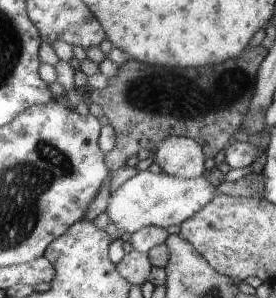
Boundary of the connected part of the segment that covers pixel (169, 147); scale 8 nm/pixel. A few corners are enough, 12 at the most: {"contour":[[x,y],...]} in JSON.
{"contour":[[172,136],[155,158],[167,174],[204,176],[210,165],[192,137]]}

